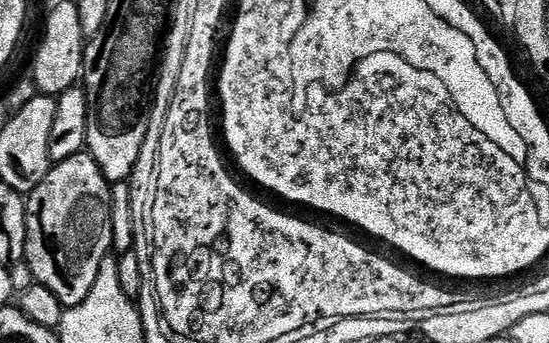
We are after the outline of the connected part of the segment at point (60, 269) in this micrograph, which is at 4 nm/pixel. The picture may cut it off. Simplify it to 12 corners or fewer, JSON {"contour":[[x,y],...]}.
{"contour":[[83,151],[25,198],[35,282],[78,305],[110,250],[110,189]]}

